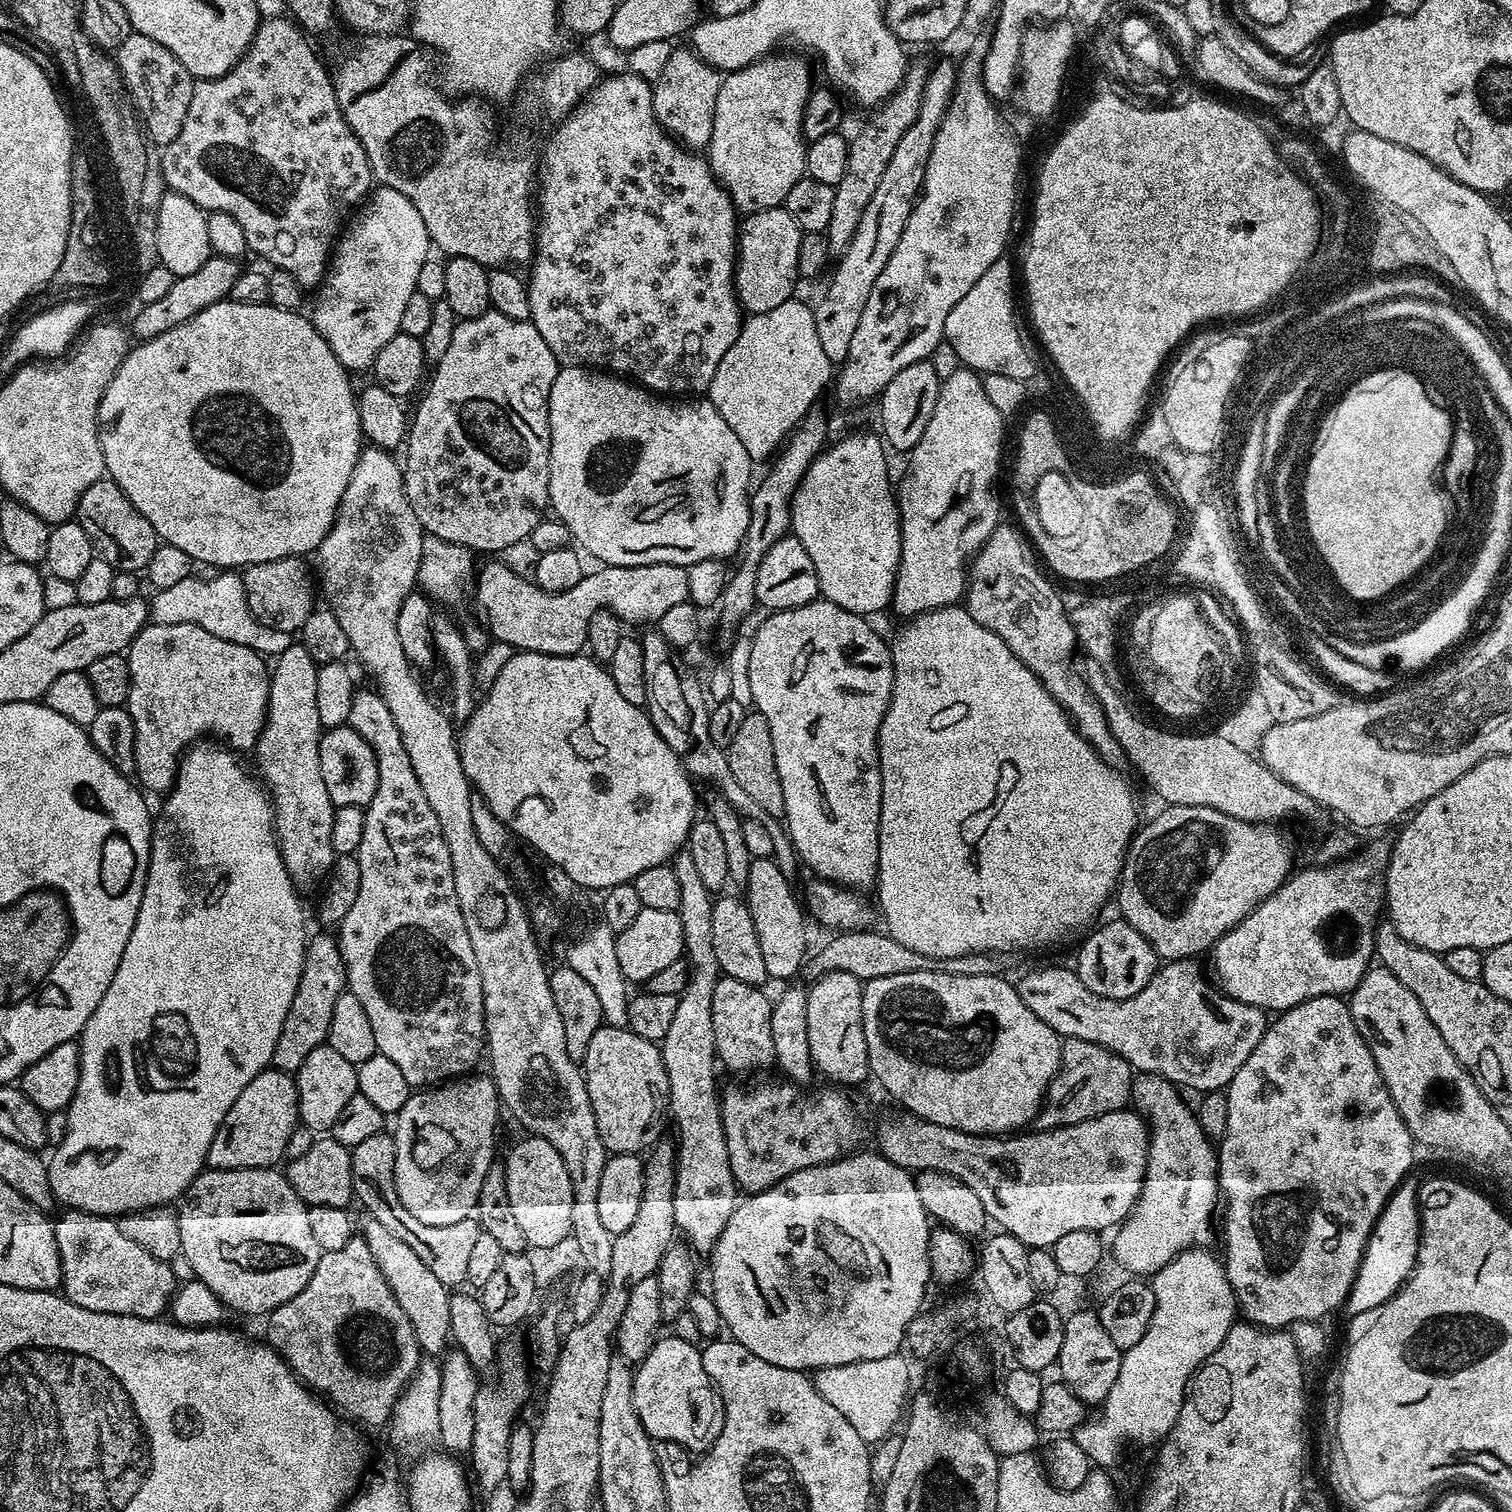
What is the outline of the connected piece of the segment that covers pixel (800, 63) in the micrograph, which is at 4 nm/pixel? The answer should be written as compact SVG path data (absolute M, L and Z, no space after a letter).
M791 51L783 52L769 54L742 70L729 72L720 82L718 106L714 106L714 130L710 134L706 159L716 175L717 182L727 190L732 205L740 214L781 207L794 182L806 175L806 141L802 130L802 118L814 81L803 55L793 54Z

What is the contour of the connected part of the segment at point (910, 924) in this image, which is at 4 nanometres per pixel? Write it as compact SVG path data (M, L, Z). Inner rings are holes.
M949 606L946 608L936 608L933 612L923 612L920 616L911 617L908 624L896 636L896 641L891 641L892 649L892 669L894 670L894 682L892 683L892 697L888 703L888 712L882 718L882 726L876 741L880 747L880 773L882 774L882 806L880 807L880 837L878 838L878 874L874 885L874 892L880 895L878 900L878 912L884 915L886 931L893 936L902 946L910 946L910 950L918 950L918 954L926 954L930 958L958 958L968 954L978 954L979 952L1004 952L1012 950L1008 948L1044 948L1047 944L1056 944L1063 936L1071 934L1075 928L1080 928L1083 924L1091 925L1096 915L1100 912L1100 907L1108 900L1108 895L1115 893L1118 888L1120 872L1124 869L1124 858L1128 854L1128 845L1131 844L1134 833L1137 831L1136 806L1128 802L1128 784L1120 777L1121 773L1112 765L1096 753L1096 749L1088 743L1080 734L1080 729L1070 719L1051 694L1042 686L1042 682L1032 671L1006 646L994 630L986 630L969 614L967 607Z

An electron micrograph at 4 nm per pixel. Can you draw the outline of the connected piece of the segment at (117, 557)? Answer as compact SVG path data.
M111 478L94 482L76 507L75 519L86 530L90 538L95 555L101 556L117 572L143 573L150 562L150 554L154 554L158 537L154 526L142 518L142 514L126 498L126 494Z

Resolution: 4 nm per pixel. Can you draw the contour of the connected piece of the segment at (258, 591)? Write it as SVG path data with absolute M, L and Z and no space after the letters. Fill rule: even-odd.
M287 556L270 562L249 564L243 569L241 580L251 614L260 624L294 634L304 627L306 618L314 611L316 584L301 557Z

